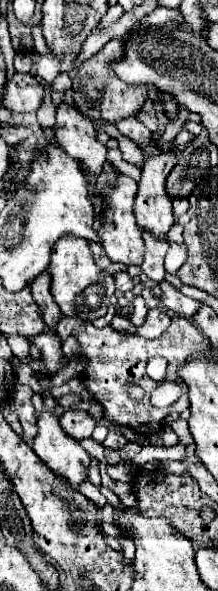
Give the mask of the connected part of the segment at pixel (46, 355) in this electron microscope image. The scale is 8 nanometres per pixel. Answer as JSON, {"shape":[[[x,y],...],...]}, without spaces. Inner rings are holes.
{"shape":[[[44,332],[44,334],[38,334],[34,340],[32,340],[40,350],[42,350],[42,362],[44,366],[50,370],[50,372],[56,372],[60,362],[62,362],[62,344],[60,340],[54,336],[54,332]]]}

